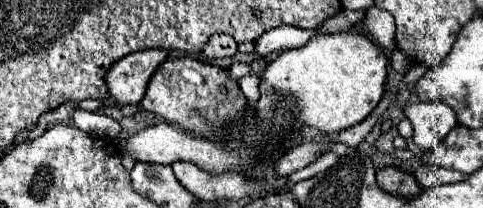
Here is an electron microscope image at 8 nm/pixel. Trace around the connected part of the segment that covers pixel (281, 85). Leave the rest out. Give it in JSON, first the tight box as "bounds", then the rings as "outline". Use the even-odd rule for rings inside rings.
{"bounds":[121,31,389,173],"outline":[[[347,31],[347,33],[317,35],[317,37],[309,39],[303,47],[285,49],[273,63],[267,65],[265,73],[261,75],[261,99],[255,109],[247,111],[247,117],[241,119],[241,125],[233,125],[233,131],[229,133],[231,141],[213,143],[207,139],[193,137],[191,133],[183,133],[181,129],[177,129],[169,123],[159,123],[159,125],[151,125],[147,129],[135,133],[133,137],[129,137],[121,145],[121,149],[135,161],[173,163],[173,161],[183,159],[183,161],[191,161],[211,173],[213,171],[223,173],[229,169],[245,171],[249,167],[257,169],[257,167],[261,167],[261,161],[279,159],[283,153],[297,147],[301,143],[301,131],[299,131],[301,125],[311,125],[311,127],[321,129],[323,133],[333,133],[333,131],[343,131],[347,127],[361,123],[377,107],[377,103],[383,97],[387,63],[389,61],[387,61],[387,55],[383,53],[383,49],[363,33]]]}

